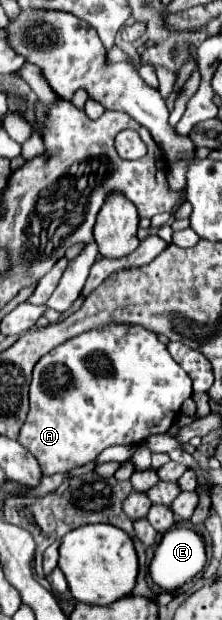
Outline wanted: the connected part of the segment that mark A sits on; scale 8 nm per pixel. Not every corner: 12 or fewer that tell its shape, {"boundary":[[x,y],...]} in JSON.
{"boundary":[[106,324],[38,360],[18,442],[44,476],[166,434],[190,376]]}

